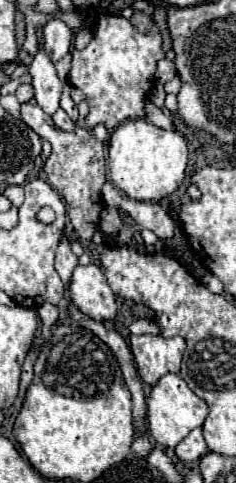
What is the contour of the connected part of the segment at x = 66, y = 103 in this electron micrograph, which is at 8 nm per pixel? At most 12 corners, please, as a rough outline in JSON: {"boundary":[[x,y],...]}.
{"boundary":[[64,83],[60,95],[60,107],[70,115],[78,119],[76,103],[70,97],[72,85]]}

